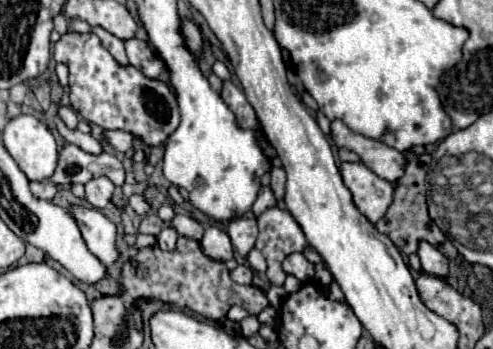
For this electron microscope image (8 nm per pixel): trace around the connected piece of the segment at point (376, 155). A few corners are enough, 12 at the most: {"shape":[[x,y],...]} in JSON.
{"shape":[[330,122],[338,148],[356,152],[374,174],[396,184],[406,158],[378,140]]}

